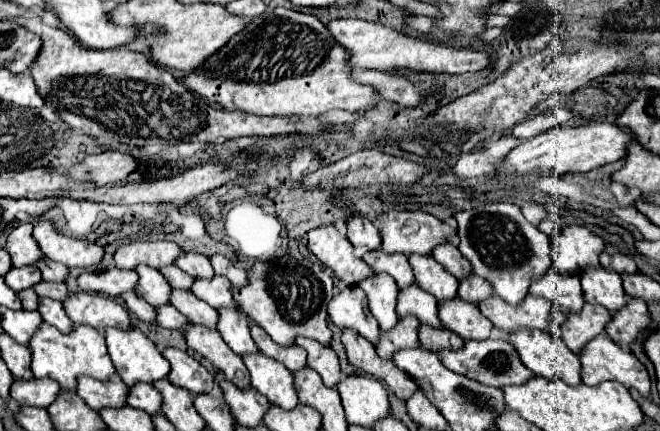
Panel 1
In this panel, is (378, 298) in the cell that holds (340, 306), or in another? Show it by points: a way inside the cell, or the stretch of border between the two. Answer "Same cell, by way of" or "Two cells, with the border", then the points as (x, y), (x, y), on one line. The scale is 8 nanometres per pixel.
Two cells, with the border (359, 286), (365, 291), (369, 309), (373, 317), (379, 322), (382, 332)

